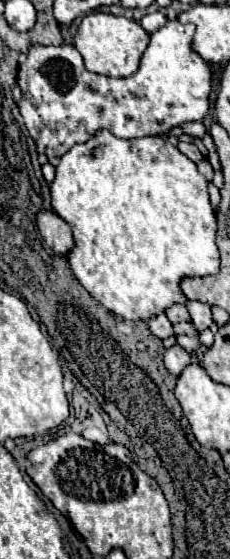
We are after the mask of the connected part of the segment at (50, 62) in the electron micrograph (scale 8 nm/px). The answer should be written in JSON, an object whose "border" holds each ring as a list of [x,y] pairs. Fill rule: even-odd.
{"border":[[[170,19],[162,29],[152,33],[150,43],[142,55],[140,69],[124,79],[104,77],[98,73],[90,73],[84,67],[82,55],[74,45],[34,45],[30,47],[26,61],[18,69],[18,85],[22,89],[22,101],[18,109],[24,117],[24,125],[34,139],[38,153],[46,157],[62,157],[70,151],[76,143],[86,143],[90,137],[98,135],[98,131],[108,129],[118,139],[132,139],[132,137],[148,137],[148,135],[162,135],[170,133],[172,127],[190,121],[204,121],[210,109],[210,91],[212,91],[212,73],[210,65],[192,51],[192,37],[194,25],[182,25],[178,19]]]}

